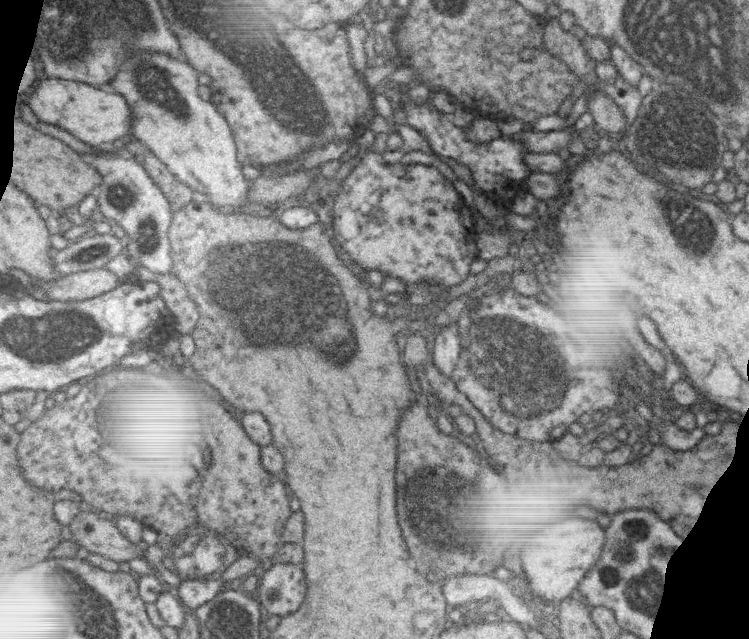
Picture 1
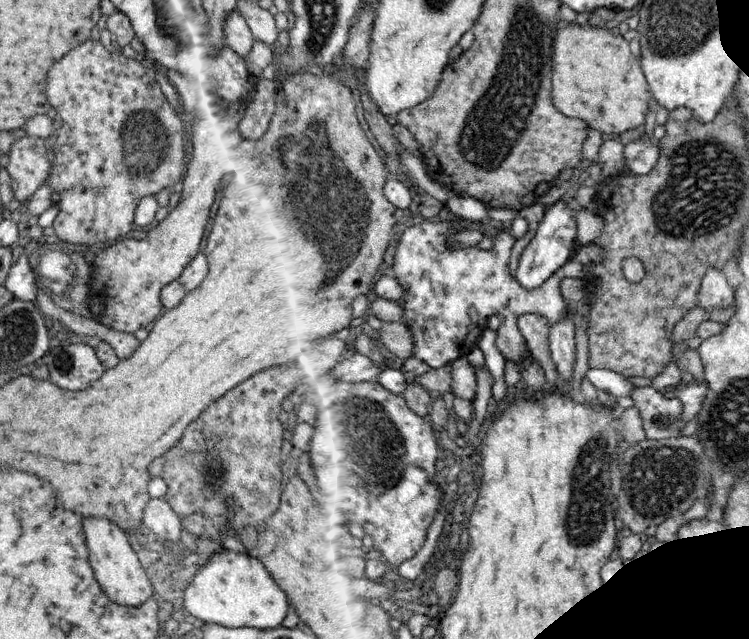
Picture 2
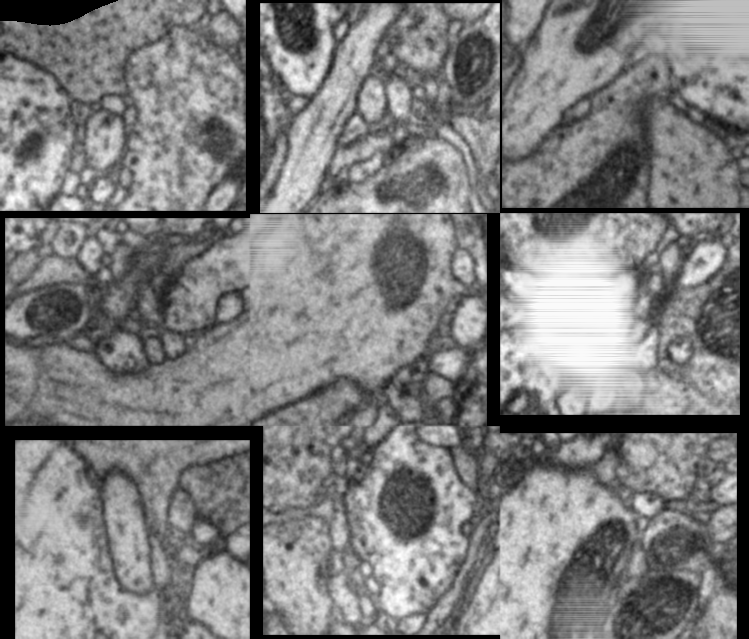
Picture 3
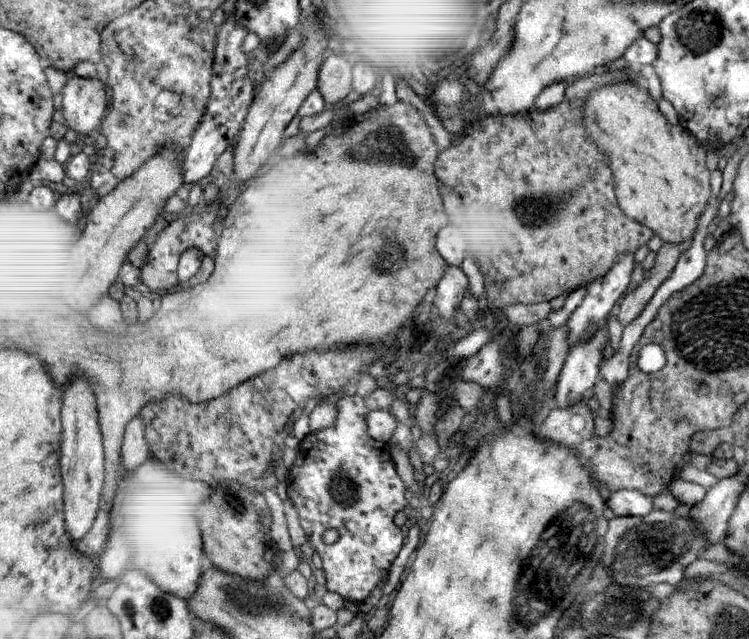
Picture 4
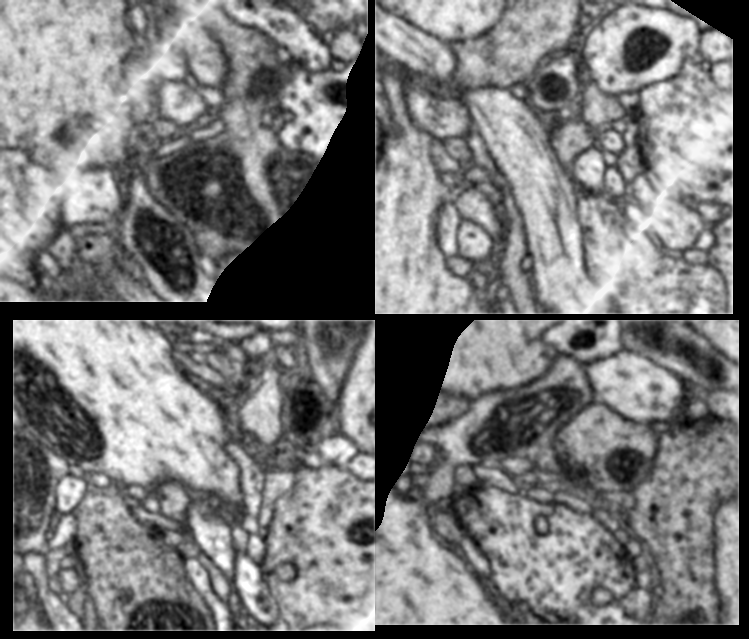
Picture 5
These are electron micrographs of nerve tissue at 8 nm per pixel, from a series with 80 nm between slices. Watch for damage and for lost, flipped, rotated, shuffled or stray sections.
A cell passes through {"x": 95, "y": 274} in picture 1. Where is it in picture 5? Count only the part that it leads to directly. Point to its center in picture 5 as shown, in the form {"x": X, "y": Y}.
{"x": 179, "y": 104}

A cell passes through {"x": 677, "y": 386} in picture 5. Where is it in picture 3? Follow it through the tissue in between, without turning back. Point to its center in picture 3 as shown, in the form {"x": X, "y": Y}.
{"x": 226, "y": 598}

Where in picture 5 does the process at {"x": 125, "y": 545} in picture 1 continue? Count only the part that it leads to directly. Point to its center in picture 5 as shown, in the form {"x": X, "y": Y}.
{"x": 678, "y": 225}

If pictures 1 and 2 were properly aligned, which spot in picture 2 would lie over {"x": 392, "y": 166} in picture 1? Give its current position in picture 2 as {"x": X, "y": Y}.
{"x": 482, "y": 244}

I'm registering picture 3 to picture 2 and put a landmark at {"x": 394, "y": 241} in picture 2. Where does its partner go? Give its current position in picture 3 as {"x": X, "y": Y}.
{"x": 445, "y": 306}

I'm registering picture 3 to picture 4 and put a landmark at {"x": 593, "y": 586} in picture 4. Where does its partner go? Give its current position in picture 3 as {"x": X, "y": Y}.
{"x": 633, "y": 588}

